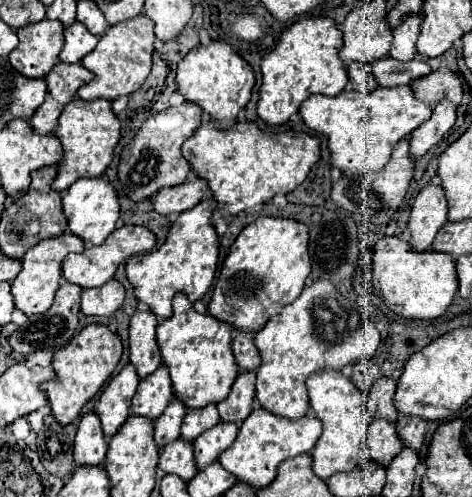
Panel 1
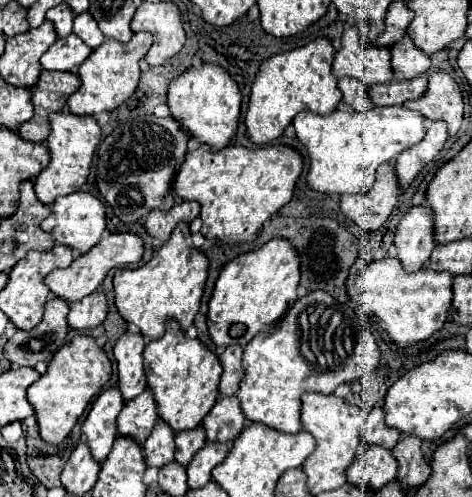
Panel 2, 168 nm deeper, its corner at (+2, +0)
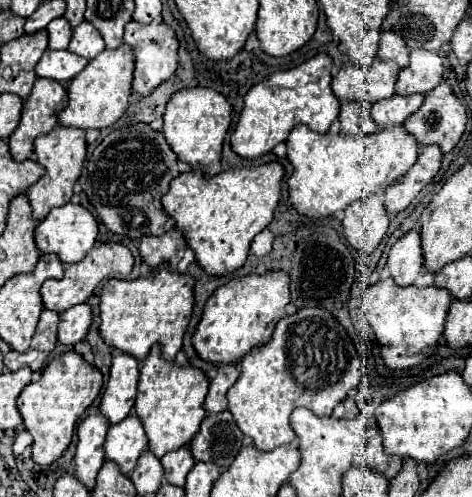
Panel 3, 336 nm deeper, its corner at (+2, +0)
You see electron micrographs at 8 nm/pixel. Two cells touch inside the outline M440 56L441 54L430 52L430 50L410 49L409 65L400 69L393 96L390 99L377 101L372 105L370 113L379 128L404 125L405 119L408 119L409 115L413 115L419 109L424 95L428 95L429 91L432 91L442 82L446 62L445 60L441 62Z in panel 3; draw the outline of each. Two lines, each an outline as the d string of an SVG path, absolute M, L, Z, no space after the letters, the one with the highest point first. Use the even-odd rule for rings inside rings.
M410 49L409 65L400 69L395 85L395 93L397 95L428 95L429 91L432 91L444 79L446 62L445 60L441 62L440 56L441 54L430 52L430 50Z
M397 95L373 103L371 116L378 127L396 127L404 125L405 119L413 115L423 102L424 95Z

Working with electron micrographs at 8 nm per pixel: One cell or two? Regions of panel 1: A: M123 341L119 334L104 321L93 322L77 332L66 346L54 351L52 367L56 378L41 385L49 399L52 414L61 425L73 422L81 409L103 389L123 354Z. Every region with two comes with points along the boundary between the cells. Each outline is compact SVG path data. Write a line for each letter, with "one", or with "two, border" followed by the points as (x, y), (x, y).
A: one

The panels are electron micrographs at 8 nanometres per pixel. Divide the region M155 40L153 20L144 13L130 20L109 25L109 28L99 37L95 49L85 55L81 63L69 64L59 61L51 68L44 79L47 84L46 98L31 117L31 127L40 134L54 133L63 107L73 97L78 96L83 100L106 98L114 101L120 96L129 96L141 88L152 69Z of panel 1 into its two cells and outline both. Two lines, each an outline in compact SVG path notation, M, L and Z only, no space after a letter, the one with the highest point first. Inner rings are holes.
M144 13L130 20L109 25L109 28L99 37L95 49L81 59L83 66L86 66L94 77L79 88L78 98L83 98L83 100L106 98L106 100L114 101L120 96L129 96L141 88L152 69L155 40L153 20Z
M59 61L55 64L44 79L47 84L46 98L30 119L35 132L44 135L54 133L63 107L93 77L92 72L82 63L69 64Z

